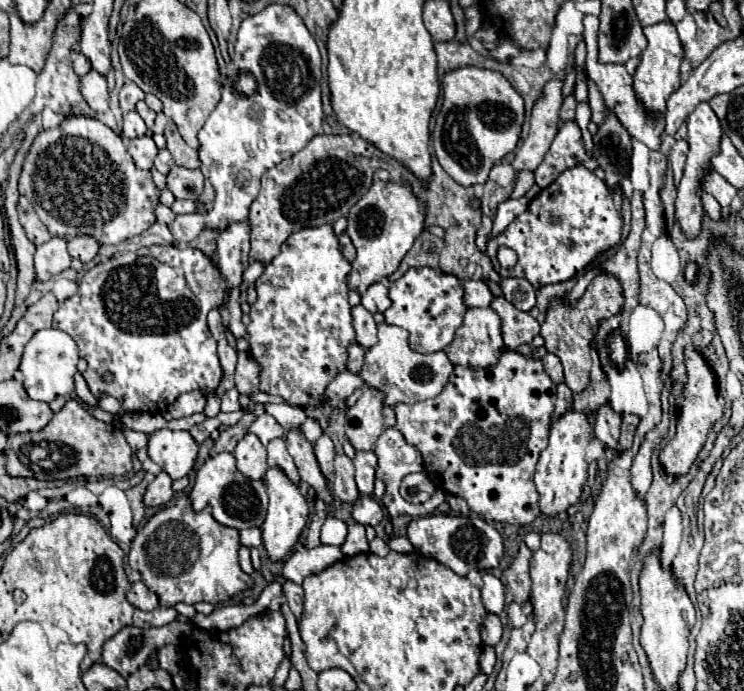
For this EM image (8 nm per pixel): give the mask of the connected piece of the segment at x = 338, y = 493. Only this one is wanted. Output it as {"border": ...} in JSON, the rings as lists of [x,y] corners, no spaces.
{"border":[[[336,456],[334,466],[334,482],[332,482],[334,496],[346,504],[354,504],[360,498],[360,492],[354,482],[354,464],[348,456]]]}

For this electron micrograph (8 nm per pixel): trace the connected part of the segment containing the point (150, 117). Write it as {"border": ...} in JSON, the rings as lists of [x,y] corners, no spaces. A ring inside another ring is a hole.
{"border":[[[140,100],[140,102],[136,104],[136,112],[142,116],[142,120],[146,122],[146,126],[148,126],[148,128],[152,128],[152,126],[154,126],[154,118],[156,118],[156,114],[154,114],[146,104],[144,104],[144,100]]]}

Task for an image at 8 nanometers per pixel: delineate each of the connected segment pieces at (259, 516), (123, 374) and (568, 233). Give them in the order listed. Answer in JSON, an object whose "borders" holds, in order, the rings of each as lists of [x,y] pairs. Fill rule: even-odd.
{"borders":[[[[228,452],[210,456],[204,462],[204,466],[198,468],[196,480],[194,480],[194,486],[188,498],[190,498],[194,512],[200,512],[206,506],[212,506],[216,522],[236,528],[236,530],[260,528],[266,516],[266,508],[268,508],[268,494],[266,494],[264,482],[256,482],[256,480],[242,476],[236,468],[234,454],[228,454]]],[[[152,246],[128,250],[88,270],[80,280],[78,292],[56,310],[52,326],[70,334],[78,344],[80,356],[88,362],[84,378],[96,398],[108,394],[122,400],[126,412],[162,414],[184,392],[196,388],[216,390],[222,378],[222,368],[206,316],[212,308],[224,306],[224,294],[226,284],[220,270],[196,248],[180,250],[174,246]],[[106,370],[114,374],[110,384],[100,380],[100,374]]],[[[586,166],[564,170],[550,188],[544,188],[536,196],[528,210],[516,216],[508,228],[490,238],[486,254],[492,260],[494,270],[502,278],[526,278],[536,290],[546,284],[556,284],[572,278],[586,268],[600,252],[612,248],[622,234],[622,216],[616,210],[610,188]],[[498,246],[508,246],[518,254],[518,264],[512,270],[504,270],[496,260]]]]}

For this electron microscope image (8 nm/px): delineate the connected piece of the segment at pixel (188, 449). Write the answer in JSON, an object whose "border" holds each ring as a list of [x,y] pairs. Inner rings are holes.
{"border":[[[154,430],[148,436],[148,458],[162,466],[172,480],[184,478],[194,468],[198,446],[184,430]]]}

